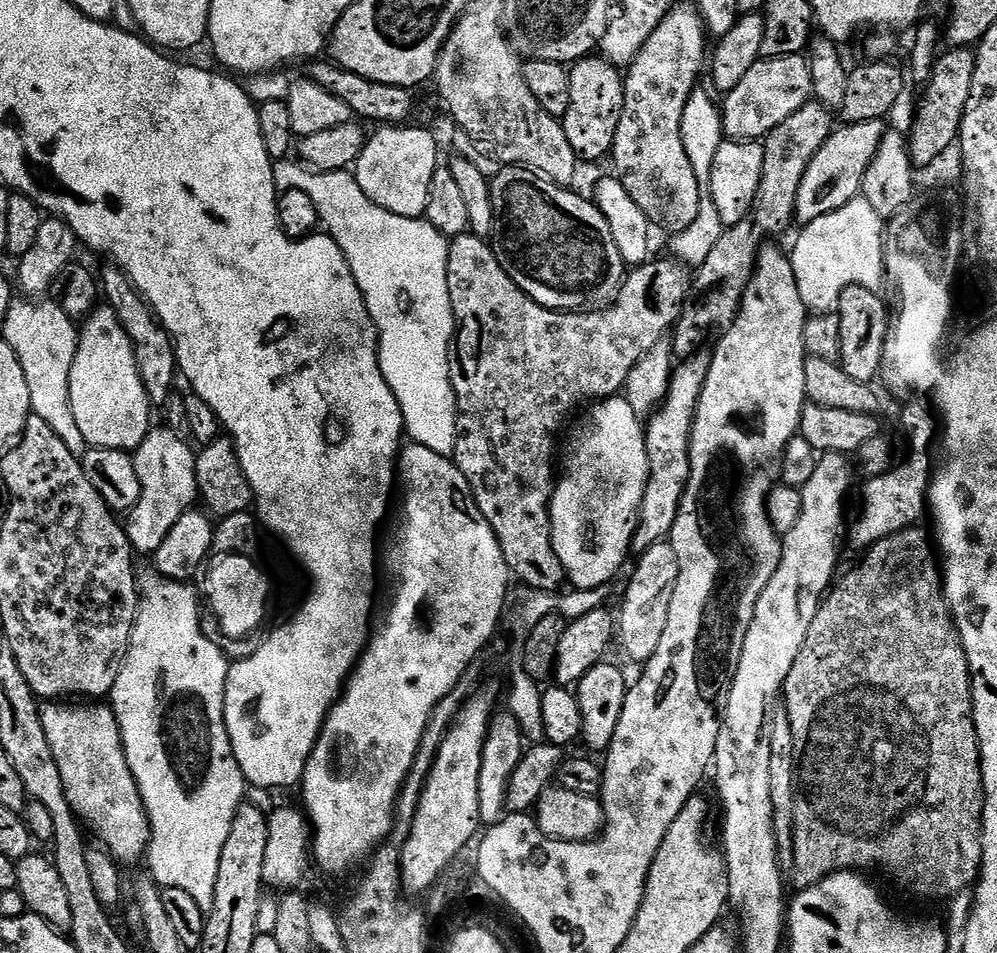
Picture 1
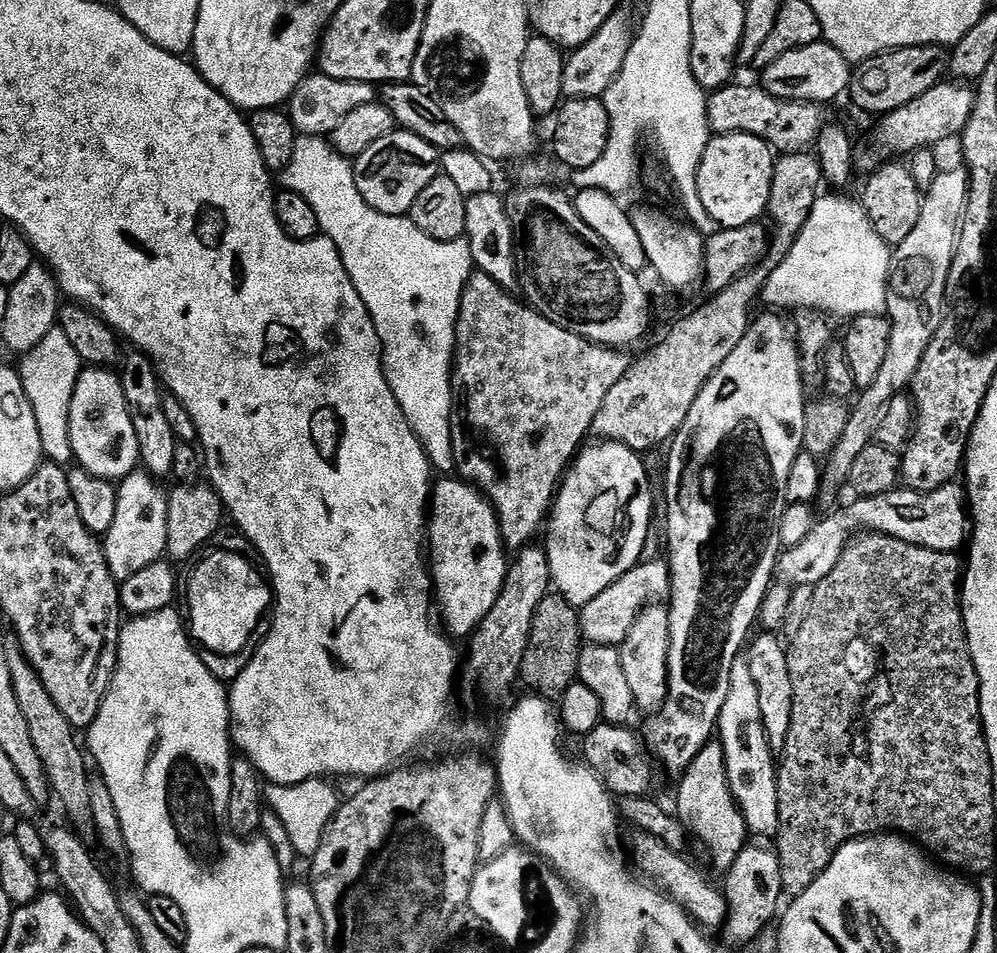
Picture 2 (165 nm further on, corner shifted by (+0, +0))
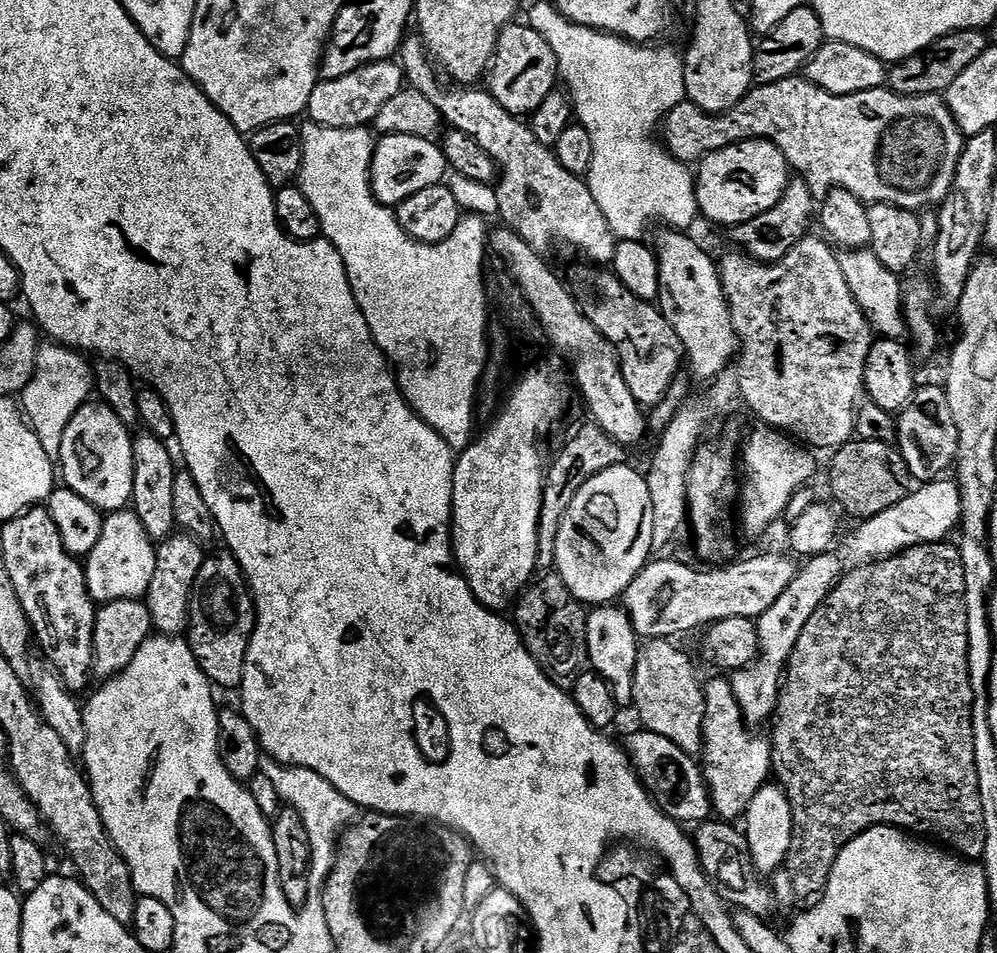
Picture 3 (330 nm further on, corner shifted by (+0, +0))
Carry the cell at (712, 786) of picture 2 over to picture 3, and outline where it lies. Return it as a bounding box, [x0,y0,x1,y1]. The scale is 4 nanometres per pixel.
[702,679,772,822]

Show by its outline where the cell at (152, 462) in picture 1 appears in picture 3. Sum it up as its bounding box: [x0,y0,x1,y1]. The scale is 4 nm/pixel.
[83,512,157,605]

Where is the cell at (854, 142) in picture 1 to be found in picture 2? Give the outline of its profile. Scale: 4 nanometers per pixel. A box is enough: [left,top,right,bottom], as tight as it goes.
[859,83,976,170]

